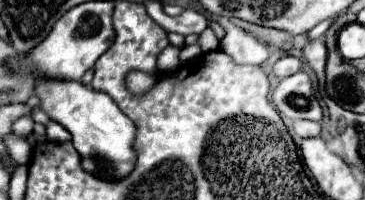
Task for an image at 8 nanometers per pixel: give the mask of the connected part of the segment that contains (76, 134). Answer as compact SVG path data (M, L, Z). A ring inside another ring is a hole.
M36 79L36 95L42 99L42 109L48 117L72 133L72 145L82 157L82 169L92 173L98 179L120 181L130 175L136 167L136 123L120 111L120 107L100 91L94 91L88 85L68 81L52 83Z

